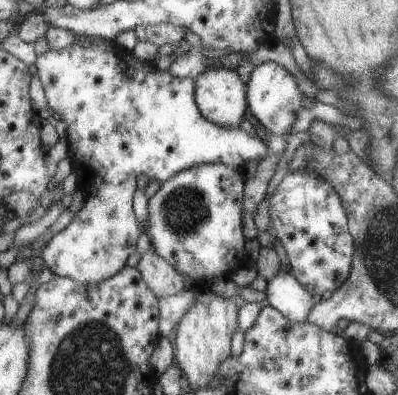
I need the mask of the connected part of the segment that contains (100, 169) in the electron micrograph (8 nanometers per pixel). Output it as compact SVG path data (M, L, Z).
M102 38L102 42L92 44L92 46L82 46L82 44L75 43L73 46L68 46L63 50L53 50L50 48L46 50L44 54L38 55L35 66L37 67L43 88L45 89L45 97L47 98L49 110L57 113L61 117L61 120L67 125L66 137L68 141L68 157L71 159L71 166L73 167L73 174L77 177L78 187L83 189L85 196L85 205L75 214L73 221L66 228L53 236L43 250L42 258L46 266L55 276L72 278L78 283L99 284L115 276L126 267L128 258L138 250L138 238L142 236L143 226L140 226L140 222L138 222L138 218L136 218L136 214L134 214L134 206L132 206L134 194L136 194L136 189L138 189L138 176L140 176L140 174L145 175L150 180L156 179L164 184L170 180L170 178L174 178L178 172L188 170L188 168L193 168L194 166L223 163L234 169L242 169L246 162L256 159L261 162L270 155L268 144L259 137L248 134L241 126L238 126L238 128L236 128L236 126L234 126L234 128L230 128L230 126L218 126L218 124L210 122L210 120L202 114L197 102L196 79L191 77L172 76L172 74L166 70L159 70L156 68L154 62L138 60L130 50L118 48L112 39L107 40L106 38Z

